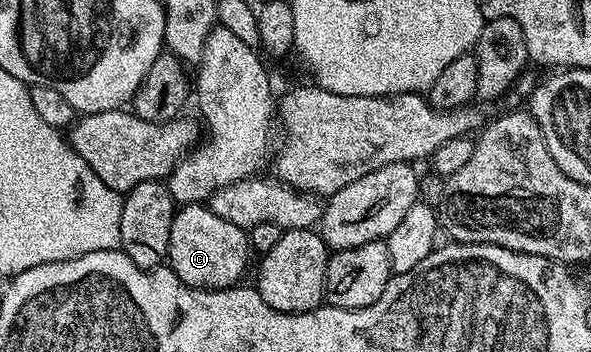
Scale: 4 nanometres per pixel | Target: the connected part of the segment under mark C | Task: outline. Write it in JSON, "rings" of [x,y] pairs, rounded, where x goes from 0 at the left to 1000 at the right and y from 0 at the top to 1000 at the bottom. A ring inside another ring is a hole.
{"rings":[[[325,577],[308,582],[294,602],[291,628],[291,673],[284,673],[286,767],[298,776],[298,787],[320,815],[340,815],[345,827],[377,827],[381,815],[394,815],[416,770],[416,744],[426,727],[426,705],[418,659],[408,645],[393,639],[393,628],[379,628],[379,616],[365,616],[352,582]]]}

